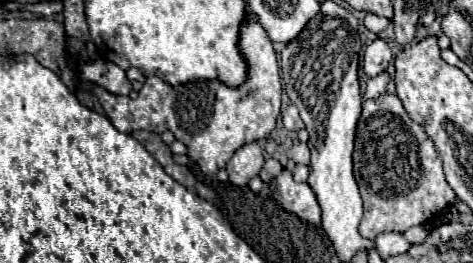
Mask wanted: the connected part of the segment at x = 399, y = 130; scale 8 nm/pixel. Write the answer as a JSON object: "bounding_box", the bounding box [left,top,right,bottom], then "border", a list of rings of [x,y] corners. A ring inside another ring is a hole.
{"bounding_box":[354,94,456,240],"border":[[[382,94],[376,100],[366,100],[362,104],[356,136],[358,140],[354,148],[354,176],[364,200],[364,216],[360,222],[360,234],[364,238],[374,240],[382,232],[406,232],[412,226],[436,218],[444,210],[444,206],[454,204],[456,194],[444,178],[442,158],[434,148],[434,142],[424,132],[424,128],[408,116],[396,94]]]}

